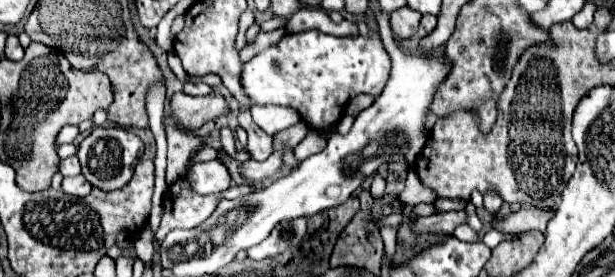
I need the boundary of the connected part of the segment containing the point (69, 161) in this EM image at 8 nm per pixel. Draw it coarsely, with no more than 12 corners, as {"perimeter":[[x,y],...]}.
{"perimeter":[[77,155],[63,159],[59,163],[59,173],[65,177],[79,175]]}

